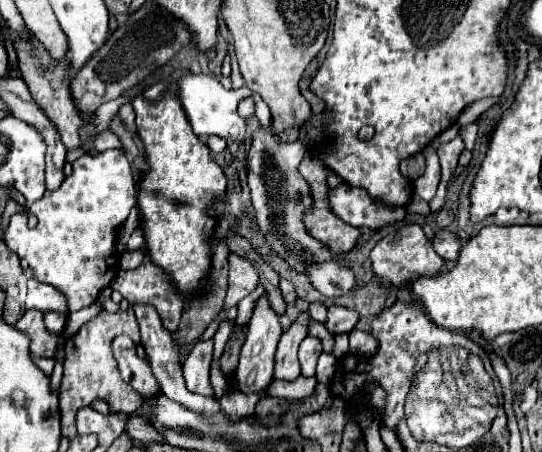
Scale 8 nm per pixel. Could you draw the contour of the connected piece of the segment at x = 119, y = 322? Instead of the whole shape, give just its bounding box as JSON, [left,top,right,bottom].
[60,309,144,435]

